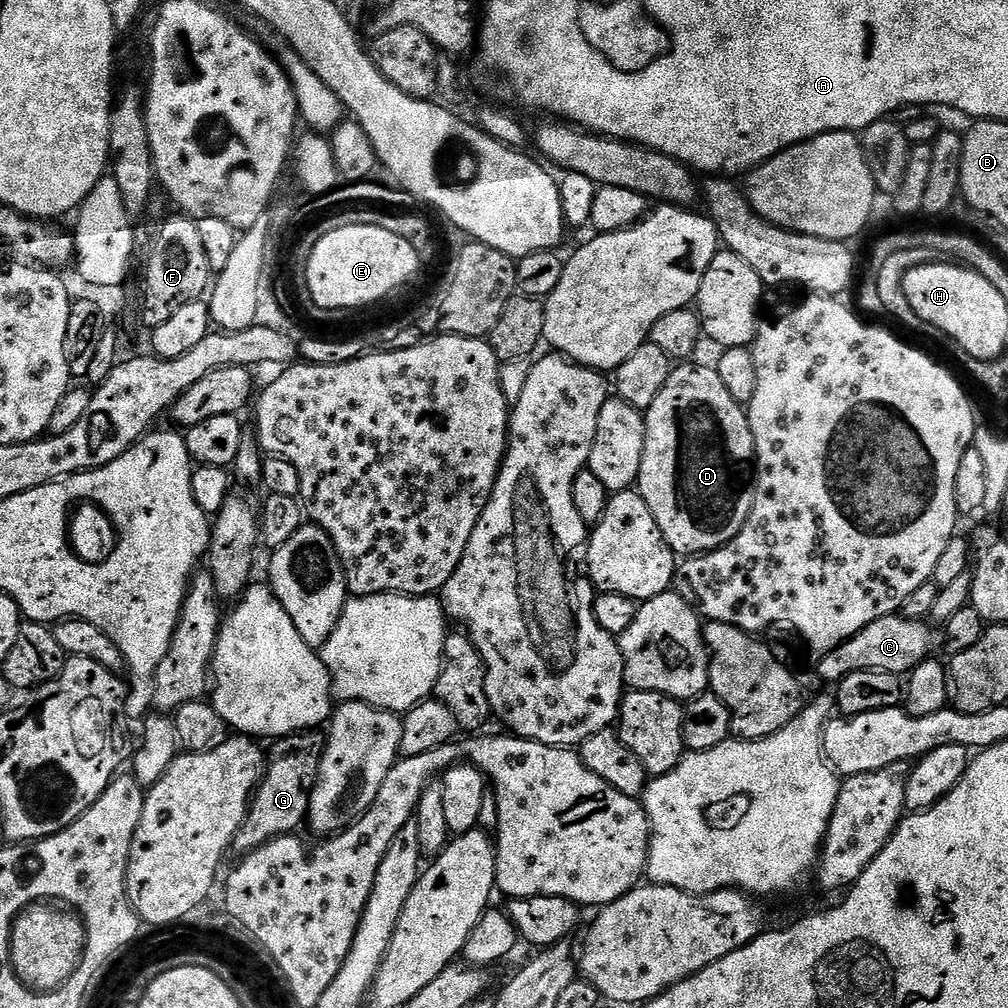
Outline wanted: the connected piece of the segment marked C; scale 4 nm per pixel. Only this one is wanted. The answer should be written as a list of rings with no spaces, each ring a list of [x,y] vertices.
[[[903,614],[878,618],[858,634],[843,640],[834,650],[830,650],[830,654],[823,656],[818,662],[818,675],[825,682],[839,682],[862,670],[907,674],[933,655],[932,631],[934,628],[931,623],[911,620]]]

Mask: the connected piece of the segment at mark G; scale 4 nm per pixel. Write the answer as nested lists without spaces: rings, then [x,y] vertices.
[[[309,730],[307,732],[295,732],[293,736],[281,736],[276,748],[276,753],[271,753],[264,769],[264,776],[252,797],[252,803],[248,806],[248,813],[238,830],[236,837],[232,839],[231,851],[233,853],[247,854],[260,848],[263,844],[276,840],[280,836],[290,836],[297,831],[299,824],[303,825],[308,819],[308,807],[312,791],[316,785],[316,779],[320,773],[320,763],[324,757],[324,745],[326,736],[323,731]]]

